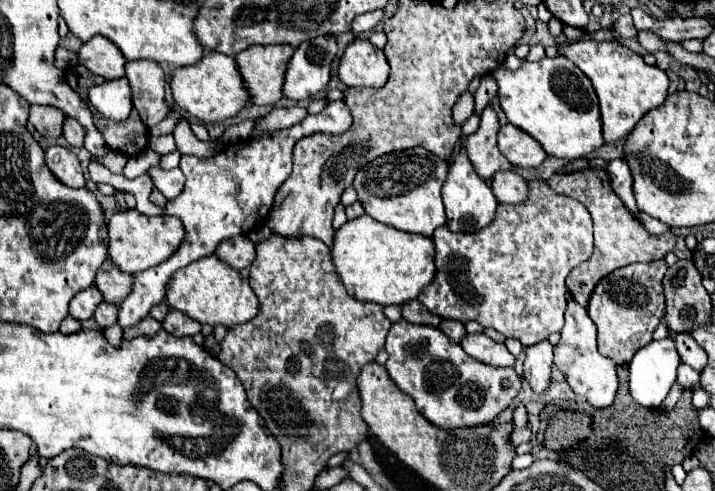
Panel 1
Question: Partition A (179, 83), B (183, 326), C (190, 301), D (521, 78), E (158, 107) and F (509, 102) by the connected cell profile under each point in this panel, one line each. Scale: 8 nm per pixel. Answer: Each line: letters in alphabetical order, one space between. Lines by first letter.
A
B
C
D F
E

